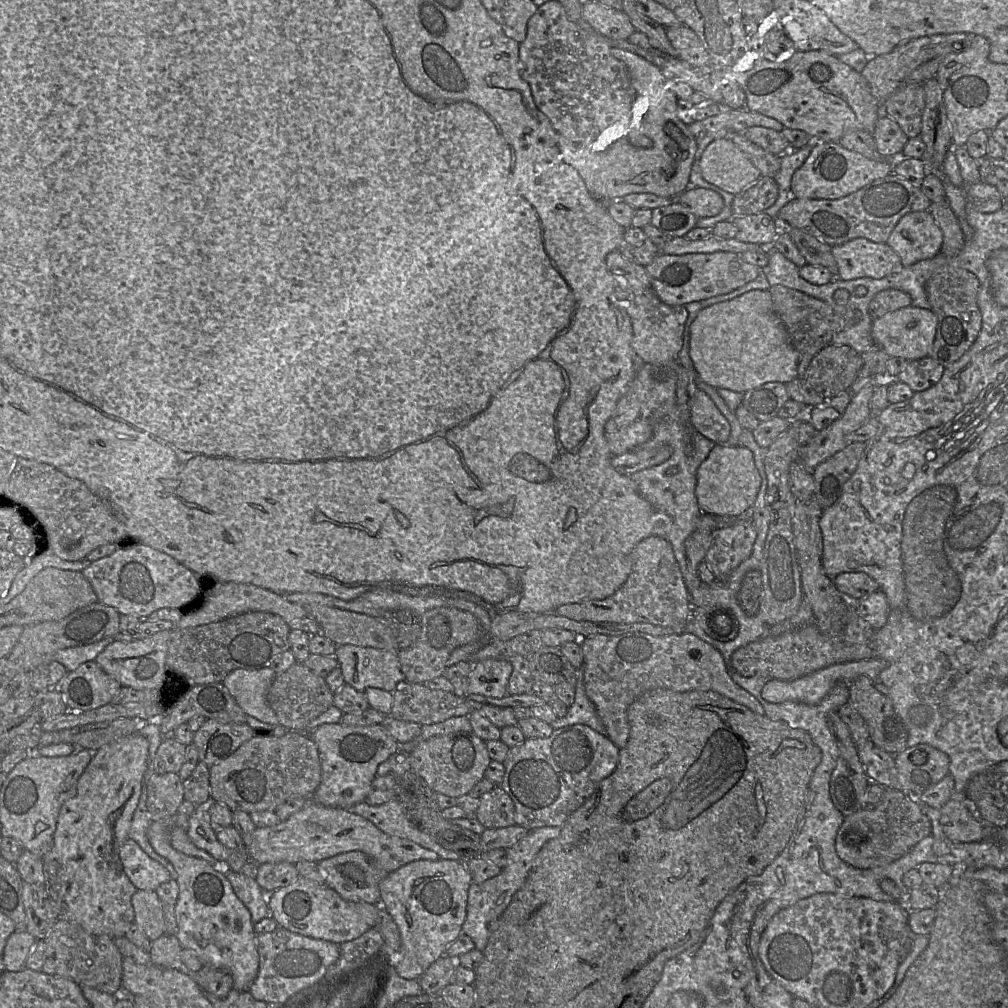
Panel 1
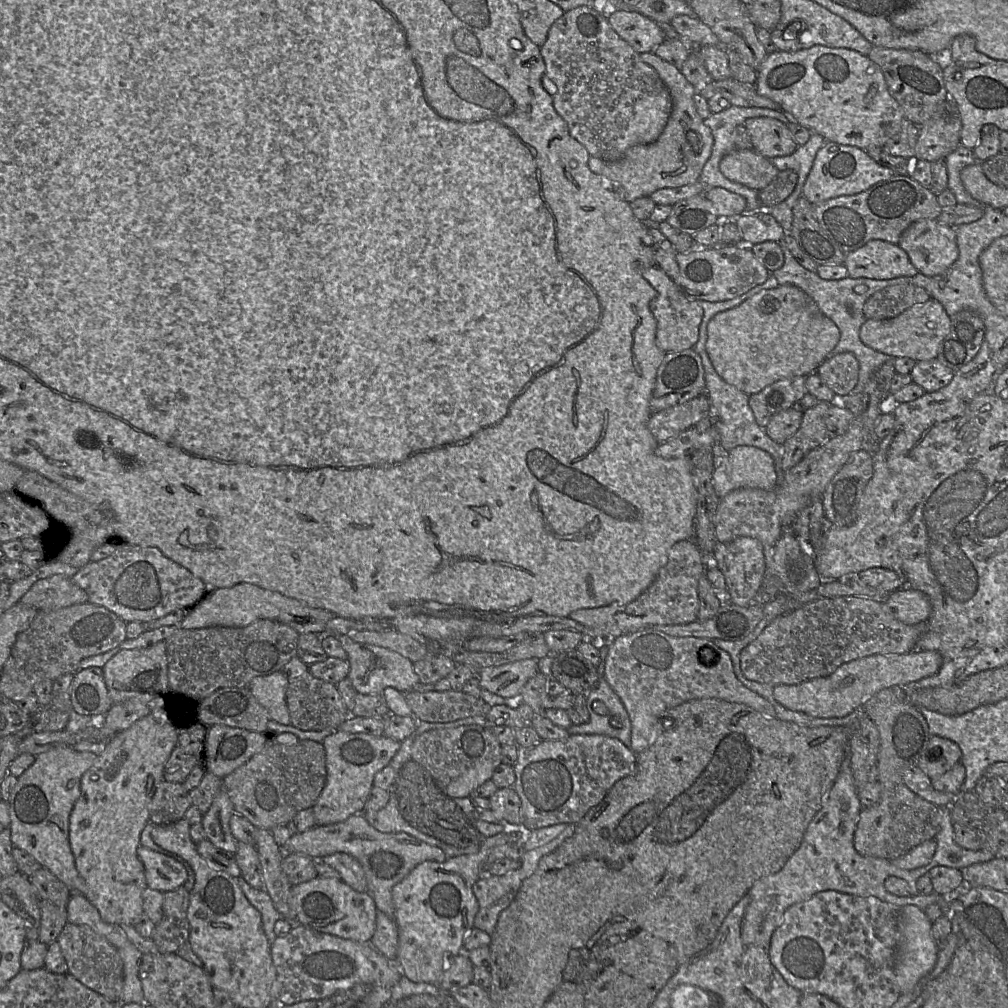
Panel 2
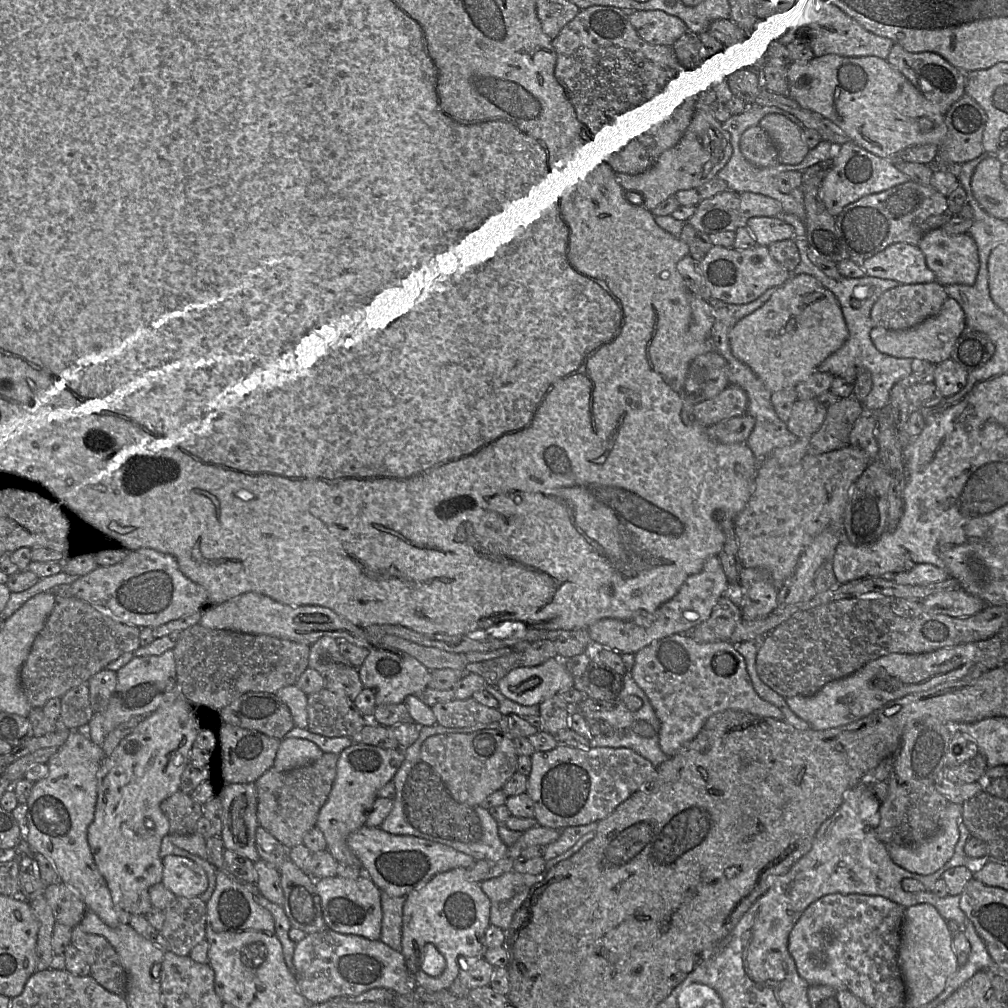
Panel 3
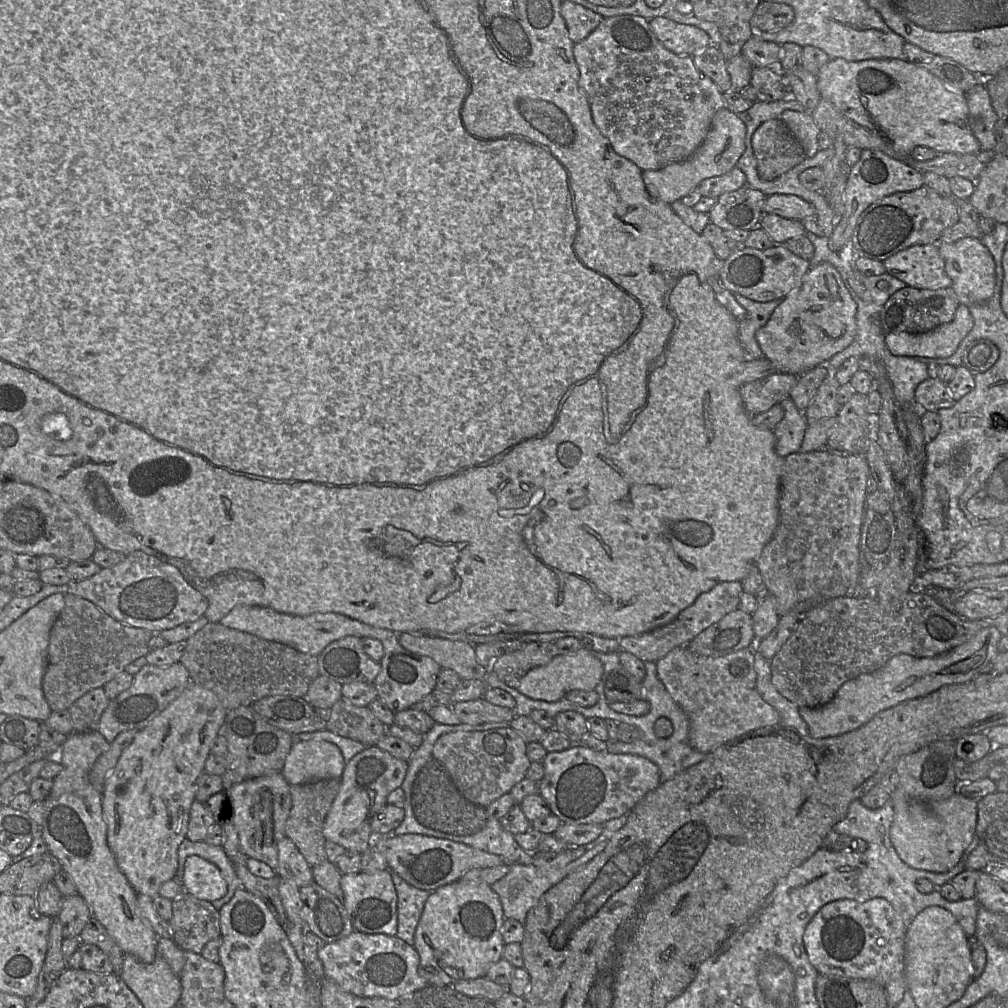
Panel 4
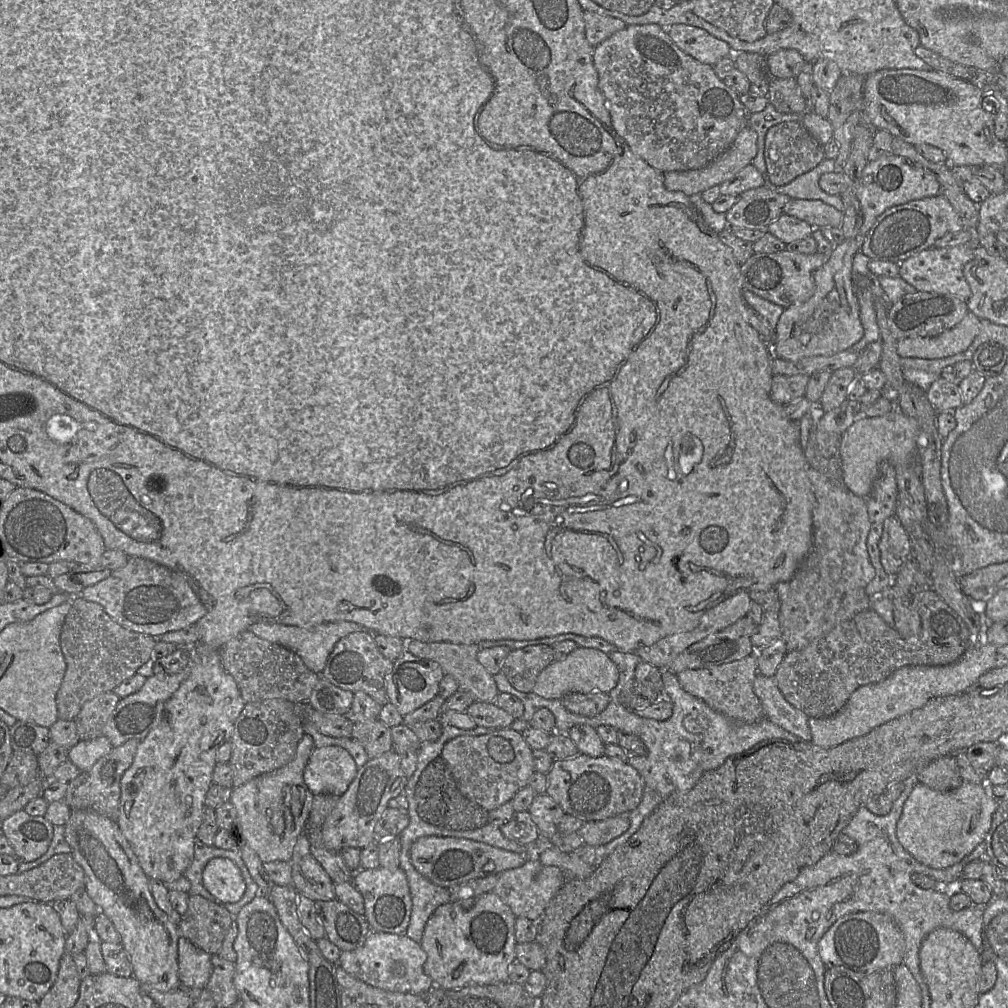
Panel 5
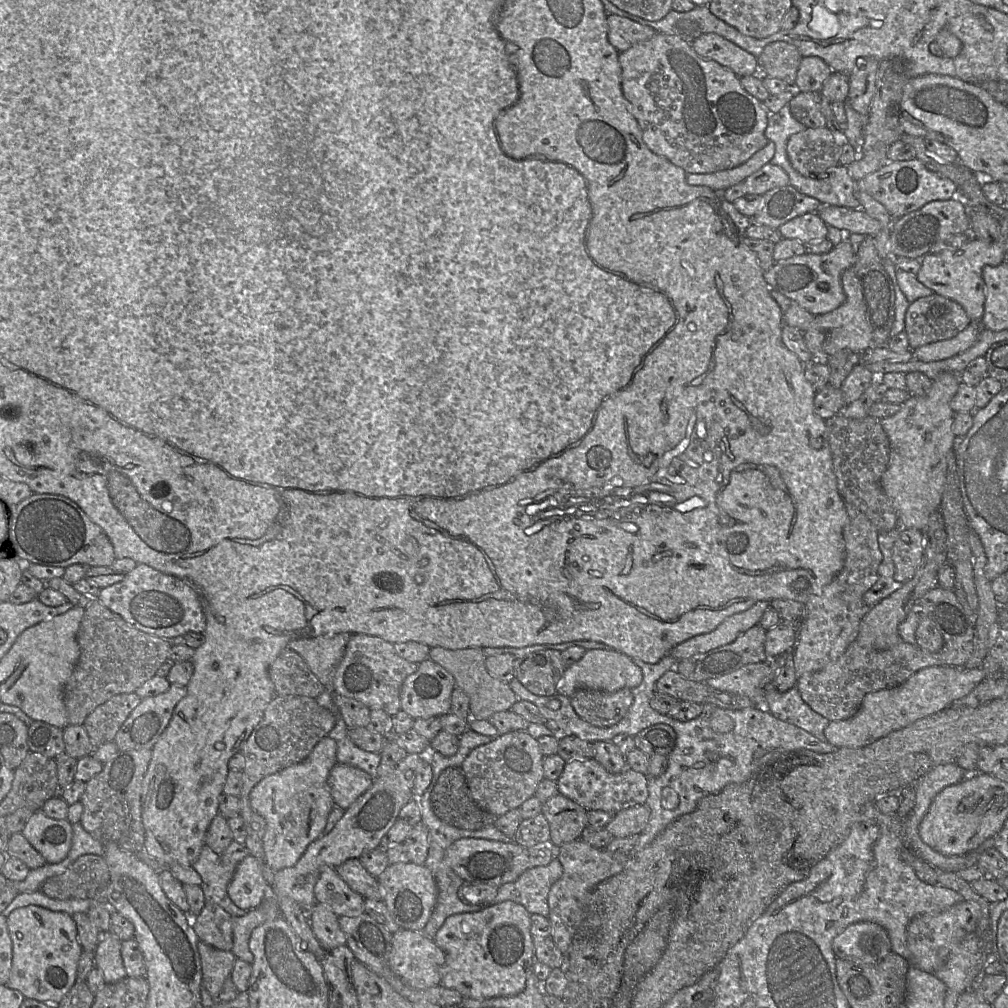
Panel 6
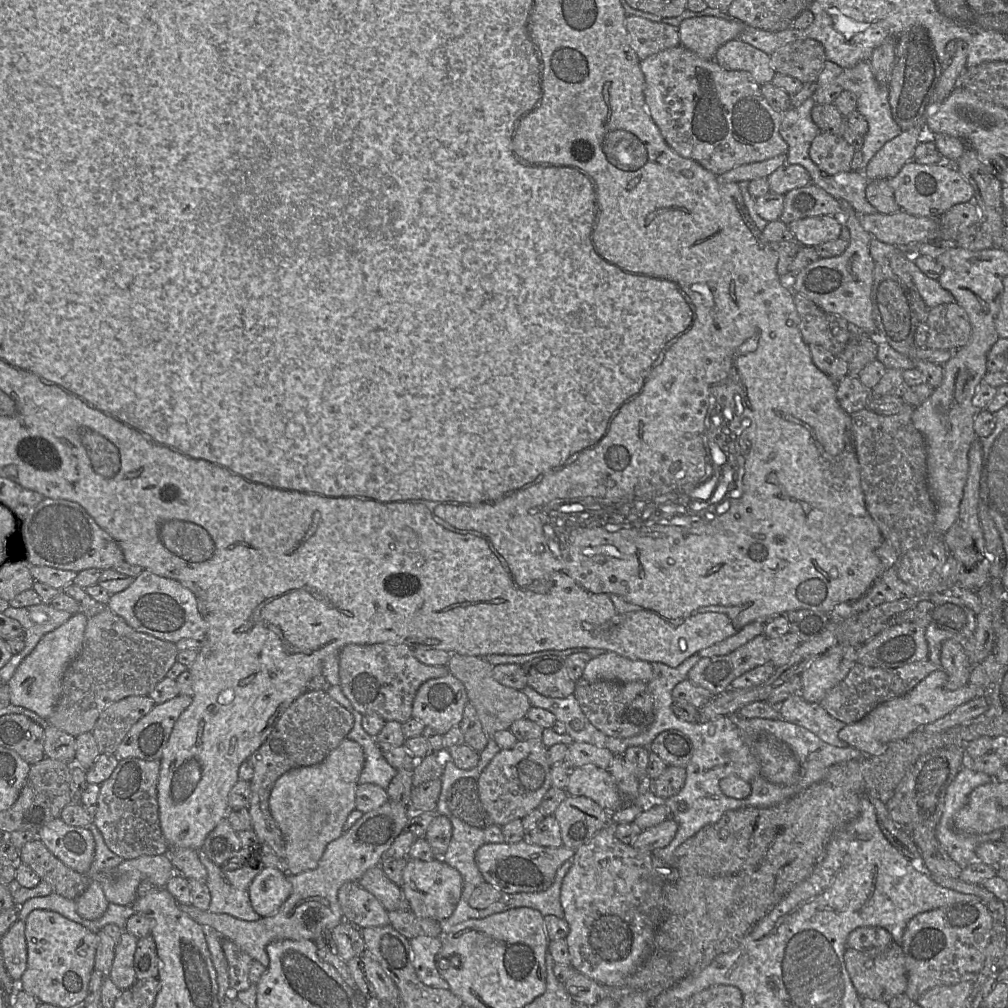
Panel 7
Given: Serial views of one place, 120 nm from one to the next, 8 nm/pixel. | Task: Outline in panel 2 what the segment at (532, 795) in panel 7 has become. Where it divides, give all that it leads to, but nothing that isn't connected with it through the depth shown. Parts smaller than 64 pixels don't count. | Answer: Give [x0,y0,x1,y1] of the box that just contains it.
[411,725,502,799]

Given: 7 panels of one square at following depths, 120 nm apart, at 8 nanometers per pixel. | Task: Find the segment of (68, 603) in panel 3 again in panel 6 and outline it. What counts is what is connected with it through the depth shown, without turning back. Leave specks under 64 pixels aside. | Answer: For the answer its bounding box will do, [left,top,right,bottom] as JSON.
[64,600,171,725]

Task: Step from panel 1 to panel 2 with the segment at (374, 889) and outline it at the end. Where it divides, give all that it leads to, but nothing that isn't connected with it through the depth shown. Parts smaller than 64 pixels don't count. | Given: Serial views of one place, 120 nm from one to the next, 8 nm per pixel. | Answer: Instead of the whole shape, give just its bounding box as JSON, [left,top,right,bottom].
[321,852,367,892]

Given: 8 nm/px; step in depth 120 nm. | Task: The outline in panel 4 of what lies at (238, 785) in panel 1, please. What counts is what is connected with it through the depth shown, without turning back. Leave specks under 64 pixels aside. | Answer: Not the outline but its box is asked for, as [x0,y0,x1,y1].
[285,779,340,867]

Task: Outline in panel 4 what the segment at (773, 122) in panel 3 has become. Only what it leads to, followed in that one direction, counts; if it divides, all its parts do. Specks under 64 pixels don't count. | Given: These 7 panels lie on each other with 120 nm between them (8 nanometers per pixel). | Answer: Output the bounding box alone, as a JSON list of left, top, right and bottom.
[779,110,821,158]

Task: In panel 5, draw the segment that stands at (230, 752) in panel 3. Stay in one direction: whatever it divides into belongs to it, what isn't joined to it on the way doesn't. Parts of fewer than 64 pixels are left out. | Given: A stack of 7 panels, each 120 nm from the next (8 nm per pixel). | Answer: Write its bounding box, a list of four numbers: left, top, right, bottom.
[230,699,305,788]

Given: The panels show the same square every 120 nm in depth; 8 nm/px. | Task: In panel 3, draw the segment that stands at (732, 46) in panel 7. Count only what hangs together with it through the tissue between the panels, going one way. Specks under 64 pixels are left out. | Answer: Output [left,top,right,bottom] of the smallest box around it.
[629,11,688,47]

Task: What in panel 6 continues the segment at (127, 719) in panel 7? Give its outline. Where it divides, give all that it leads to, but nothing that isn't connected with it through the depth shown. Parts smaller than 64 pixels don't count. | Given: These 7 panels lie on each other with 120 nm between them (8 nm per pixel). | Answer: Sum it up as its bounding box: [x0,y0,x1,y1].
[83,692,141,748]

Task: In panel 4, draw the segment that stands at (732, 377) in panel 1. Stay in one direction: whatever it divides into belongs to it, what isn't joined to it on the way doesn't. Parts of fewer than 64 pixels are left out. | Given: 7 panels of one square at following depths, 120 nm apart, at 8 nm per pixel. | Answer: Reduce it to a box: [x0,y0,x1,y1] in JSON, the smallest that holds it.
[755,262,857,375]

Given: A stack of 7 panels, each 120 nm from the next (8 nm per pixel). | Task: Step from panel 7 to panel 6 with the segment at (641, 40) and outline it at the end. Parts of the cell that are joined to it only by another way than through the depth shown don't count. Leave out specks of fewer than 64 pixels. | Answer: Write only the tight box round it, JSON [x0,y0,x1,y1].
[608,15,658,52]

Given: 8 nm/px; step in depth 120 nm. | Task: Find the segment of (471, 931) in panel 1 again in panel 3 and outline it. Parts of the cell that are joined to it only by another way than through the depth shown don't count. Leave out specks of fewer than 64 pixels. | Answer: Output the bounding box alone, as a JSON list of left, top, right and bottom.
[480,870,545,931]

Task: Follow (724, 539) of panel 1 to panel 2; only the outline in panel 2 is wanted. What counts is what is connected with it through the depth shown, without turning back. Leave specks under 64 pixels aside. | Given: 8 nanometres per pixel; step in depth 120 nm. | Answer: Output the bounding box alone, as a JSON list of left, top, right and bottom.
[711,537,766,607]

